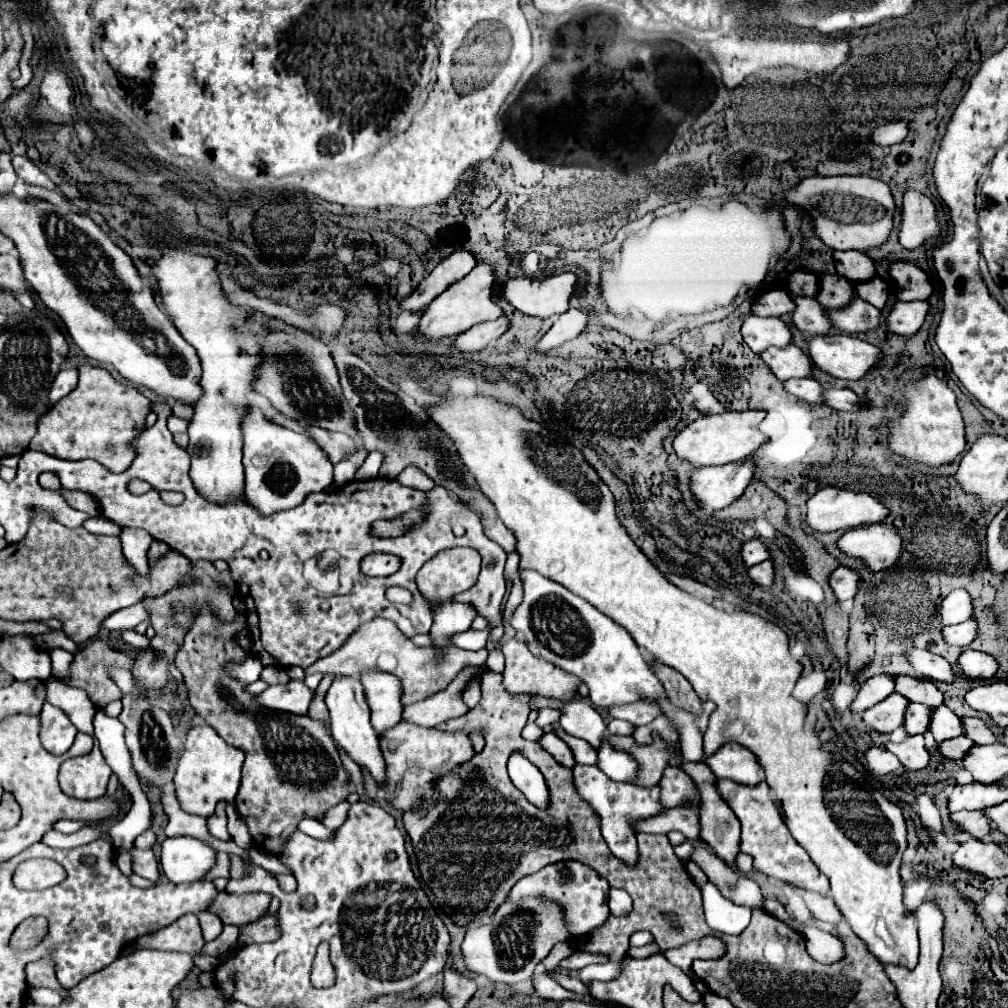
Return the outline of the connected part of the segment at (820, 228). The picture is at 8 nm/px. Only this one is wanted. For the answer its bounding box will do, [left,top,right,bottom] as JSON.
[785,176,895,250]

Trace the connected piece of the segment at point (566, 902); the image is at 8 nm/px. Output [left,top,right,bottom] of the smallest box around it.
[509,860,610,937]

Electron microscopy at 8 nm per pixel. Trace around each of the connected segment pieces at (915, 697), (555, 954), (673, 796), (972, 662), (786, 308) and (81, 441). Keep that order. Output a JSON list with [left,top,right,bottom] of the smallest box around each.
[[895,676,943,708],[545,942,573,968],[659,766,701,810],[957,650,997,680],[751,288,793,316],[29,364,149,474]]

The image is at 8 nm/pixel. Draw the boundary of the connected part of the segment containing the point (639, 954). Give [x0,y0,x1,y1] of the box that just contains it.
[628,942,660,958]

